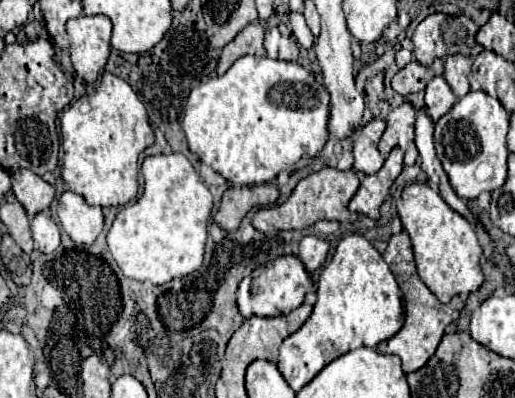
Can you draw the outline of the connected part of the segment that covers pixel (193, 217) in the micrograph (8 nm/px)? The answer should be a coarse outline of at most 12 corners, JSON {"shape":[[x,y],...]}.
{"shape":[[184,153],[142,163],[106,241],[122,273],[202,265],[212,195]]}

